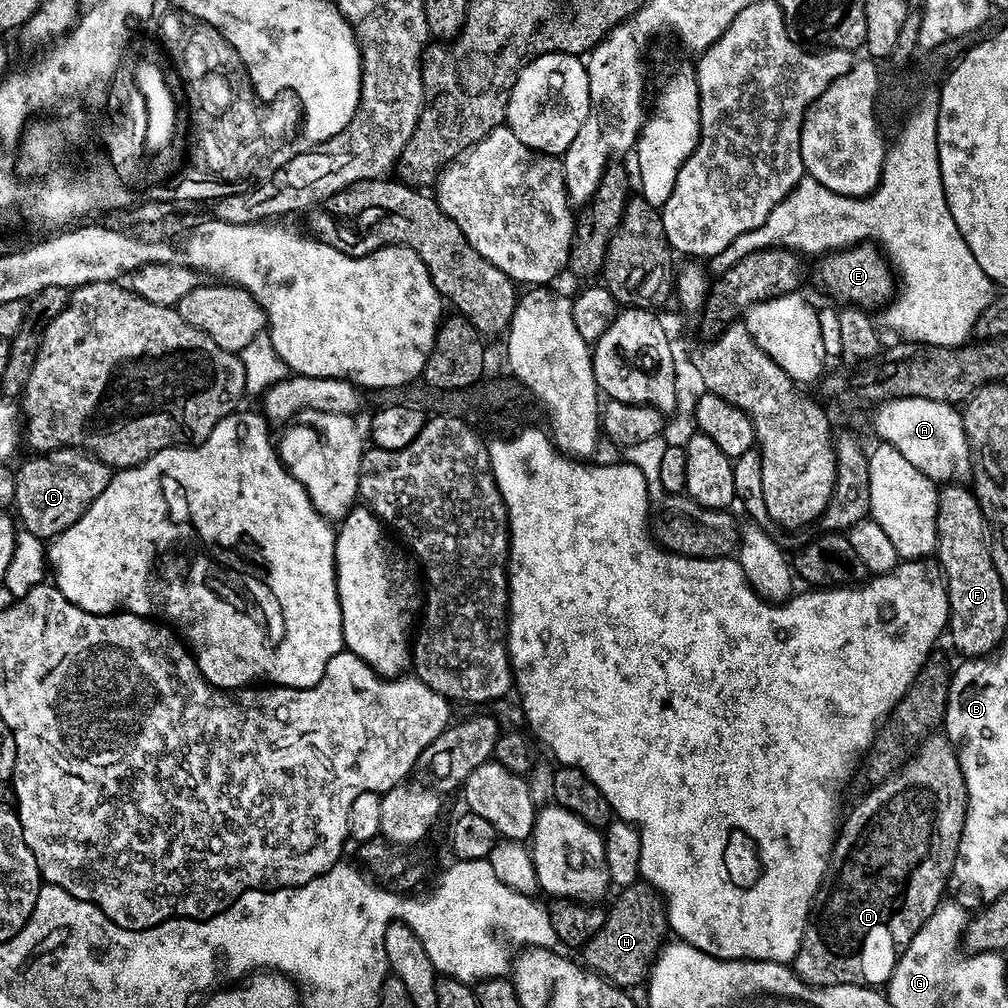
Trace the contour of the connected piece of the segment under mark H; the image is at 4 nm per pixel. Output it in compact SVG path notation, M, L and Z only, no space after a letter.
M637 882L615 893L612 905L607 905L602 930L594 934L583 946L583 967L599 972L609 984L632 990L635 984L643 985L656 958L669 935L668 914L663 896L647 882Z

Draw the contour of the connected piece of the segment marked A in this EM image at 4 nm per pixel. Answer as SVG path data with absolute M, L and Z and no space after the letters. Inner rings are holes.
M898 397L885 400L875 410L872 424L880 435L879 439L898 450L929 479L964 482L971 477L972 448L964 433L964 418L959 407L927 398Z

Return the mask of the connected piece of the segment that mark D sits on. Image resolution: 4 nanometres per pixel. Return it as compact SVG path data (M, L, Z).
M933 734L903 761L899 770L883 777L873 792L868 792L860 800L860 805L852 813L843 817L838 828L836 844L832 848L832 859L828 861L828 873L824 882L816 891L816 898L812 901L812 911L808 914L808 925L804 927L804 937L794 961L794 971L807 984L815 984L829 988L835 984L858 984L861 986L884 986L892 977L892 971L906 946L918 934L918 930L934 914L934 910L945 899L944 887L952 880L952 867L958 854L958 842L962 838L964 829L964 815L968 809L968 791L966 782L962 778L962 766L956 757L956 750L951 740L944 734Z

